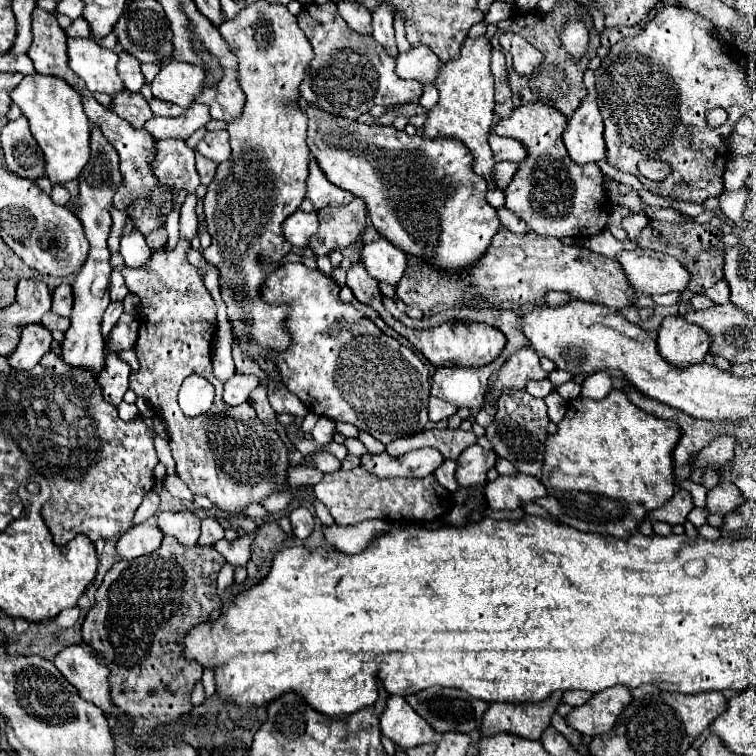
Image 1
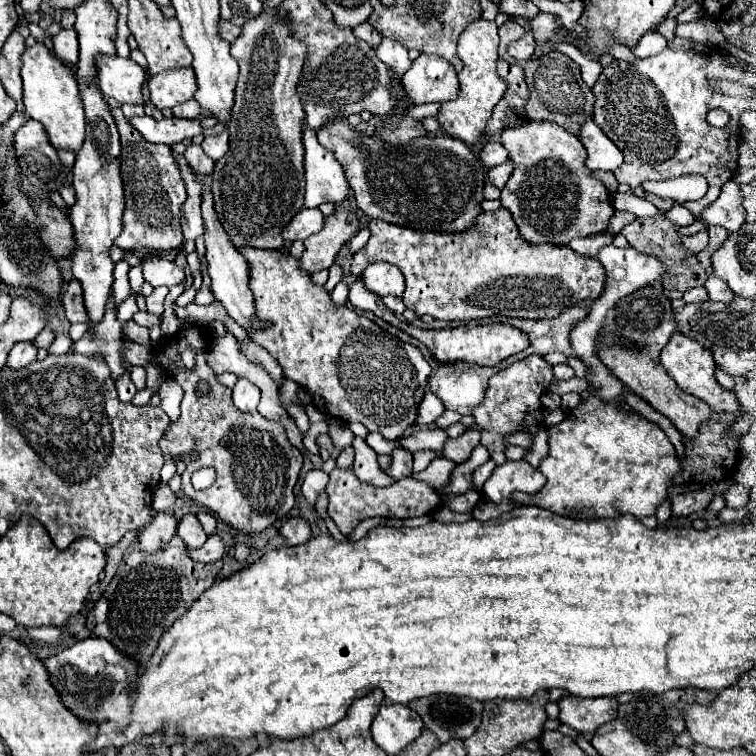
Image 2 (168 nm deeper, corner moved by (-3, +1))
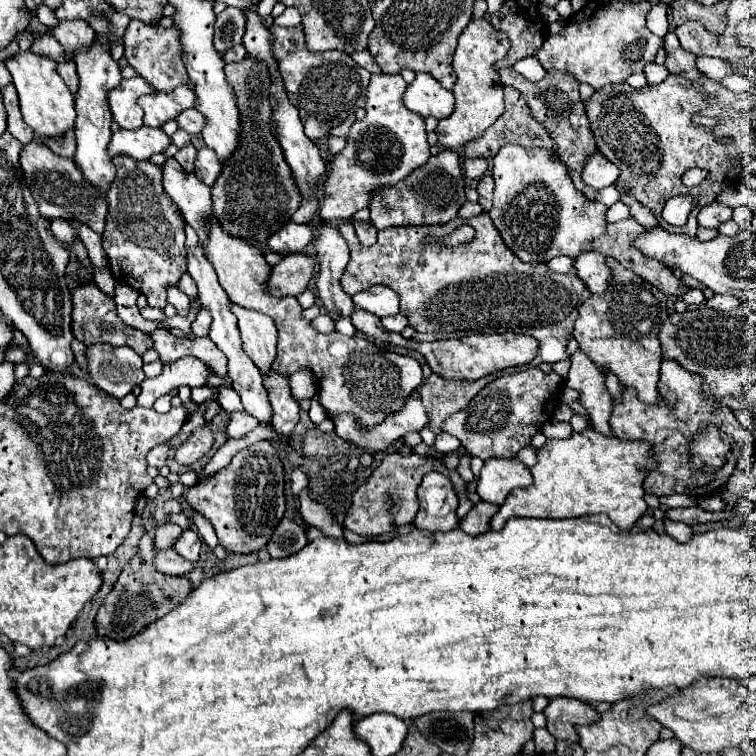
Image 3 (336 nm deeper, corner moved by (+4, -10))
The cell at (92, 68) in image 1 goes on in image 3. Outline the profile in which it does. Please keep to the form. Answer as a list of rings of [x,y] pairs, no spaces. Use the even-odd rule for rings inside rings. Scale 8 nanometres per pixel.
[[[140,76],[130,80],[122,80],[118,88],[110,90],[108,102],[114,116],[114,122],[126,130],[138,130],[142,126],[142,108],[138,106],[138,98],[154,92],[154,88]]]

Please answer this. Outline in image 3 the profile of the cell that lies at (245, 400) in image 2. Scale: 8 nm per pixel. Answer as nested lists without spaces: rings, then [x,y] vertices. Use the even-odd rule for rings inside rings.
[[[232,412],[230,424],[228,424],[228,438],[242,438],[248,432],[252,432],[260,422],[254,420],[254,416],[246,412]]]

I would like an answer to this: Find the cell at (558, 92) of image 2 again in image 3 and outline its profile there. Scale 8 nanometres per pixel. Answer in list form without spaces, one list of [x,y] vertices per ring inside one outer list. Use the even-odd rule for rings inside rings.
[[[502,68],[500,69],[500,83],[514,86],[516,90],[520,90],[520,94],[524,96],[524,100],[528,102],[528,106],[532,110],[532,116],[538,122],[542,122],[548,128],[548,132],[552,134],[552,138],[556,140],[560,160],[568,166],[574,186],[586,198],[592,200],[596,196],[596,192],[584,184],[580,174],[582,174],[582,168],[584,168],[588,156],[592,156],[596,152],[596,142],[594,142],[594,136],[590,130],[586,108],[578,94],[578,82],[572,76],[566,76],[566,72],[548,72],[540,82],[530,82],[524,76],[520,76],[518,72],[514,72],[512,68]]]

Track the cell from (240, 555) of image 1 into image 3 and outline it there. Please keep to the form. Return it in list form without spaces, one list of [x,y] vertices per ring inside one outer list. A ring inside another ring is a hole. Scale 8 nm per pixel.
[[[170,548],[170,550],[156,550],[154,566],[156,566],[156,570],[162,572],[162,574],[182,576],[182,574],[190,572],[196,564],[194,564],[194,562],[186,562],[186,560],[182,560],[182,556],[178,556],[178,554]]]

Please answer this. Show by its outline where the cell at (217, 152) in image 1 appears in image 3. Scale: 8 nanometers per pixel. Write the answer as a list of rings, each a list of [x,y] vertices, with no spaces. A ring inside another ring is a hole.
[[[200,148],[196,162],[194,162],[194,174],[206,182],[206,186],[214,186],[214,180],[222,174],[222,164],[218,162],[218,156],[210,152],[210,148]]]

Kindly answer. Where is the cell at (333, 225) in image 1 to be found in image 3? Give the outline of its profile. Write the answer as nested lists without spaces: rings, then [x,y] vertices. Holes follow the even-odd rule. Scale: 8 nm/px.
[[[286,254],[276,266],[272,266],[268,278],[268,292],[272,296],[298,296],[308,288],[308,280],[314,274],[314,258],[306,254]]]

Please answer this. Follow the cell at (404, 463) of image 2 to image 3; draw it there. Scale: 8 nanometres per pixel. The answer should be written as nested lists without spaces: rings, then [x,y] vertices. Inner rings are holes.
[[[392,452],[392,454],[386,454],[382,464],[372,472],[372,476],[356,488],[356,492],[352,496],[352,508],[348,510],[348,514],[344,518],[344,528],[352,530],[360,536],[380,536],[386,532],[394,532],[398,526],[410,524],[418,510],[416,488],[420,486],[422,476],[428,472],[440,472],[450,478],[450,482],[460,498],[460,506],[458,506],[456,514],[458,514],[458,518],[464,518],[468,514],[468,510],[474,506],[474,502],[468,500],[466,482],[460,478],[460,474],[456,470],[448,470],[436,458],[426,458],[426,456],[418,456],[418,454],[400,456],[400,454]]]

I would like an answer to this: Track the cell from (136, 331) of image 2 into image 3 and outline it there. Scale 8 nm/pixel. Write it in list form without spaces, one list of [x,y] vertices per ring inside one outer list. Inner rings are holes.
[[[86,284],[86,286],[78,286],[72,292],[72,330],[74,336],[90,346],[90,344],[98,344],[98,342],[108,342],[112,346],[130,346],[136,354],[144,354],[146,350],[150,350],[154,346],[152,338],[146,332],[140,332],[128,324],[124,324],[120,320],[120,316],[116,314],[116,302],[112,296],[106,296],[96,284]]]

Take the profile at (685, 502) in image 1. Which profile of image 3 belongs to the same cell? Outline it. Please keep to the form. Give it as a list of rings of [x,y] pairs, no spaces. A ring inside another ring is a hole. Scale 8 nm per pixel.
[[[700,506],[692,508],[670,508],[666,510],[666,516],[676,522],[684,522],[688,526],[698,524],[698,522],[716,522],[716,520],[728,520],[734,516],[732,510],[720,510],[720,512],[706,512]]]

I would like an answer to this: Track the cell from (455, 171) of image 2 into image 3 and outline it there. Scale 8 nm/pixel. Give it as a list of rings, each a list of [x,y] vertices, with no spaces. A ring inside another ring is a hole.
[[[444,150],[436,156],[430,156],[430,160],[414,172],[414,176],[400,182],[396,188],[384,188],[376,192],[370,200],[370,222],[378,230],[410,224],[446,224],[458,214],[458,208],[464,202],[464,174],[458,154]]]

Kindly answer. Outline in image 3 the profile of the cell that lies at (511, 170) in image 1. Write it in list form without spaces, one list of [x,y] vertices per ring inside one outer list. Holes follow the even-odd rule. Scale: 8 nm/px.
[[[486,174],[480,182],[478,182],[478,194],[480,194],[480,200],[478,204],[482,206],[482,210],[490,210],[492,208],[492,190],[494,190],[494,180],[490,174]]]

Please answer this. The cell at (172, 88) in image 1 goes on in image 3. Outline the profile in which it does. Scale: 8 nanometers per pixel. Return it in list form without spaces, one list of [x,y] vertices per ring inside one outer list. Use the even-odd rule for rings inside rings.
[[[178,86],[172,92],[154,92],[142,96],[138,104],[144,108],[144,124],[160,128],[164,122],[174,120],[180,112],[194,108],[194,92],[188,86]]]

